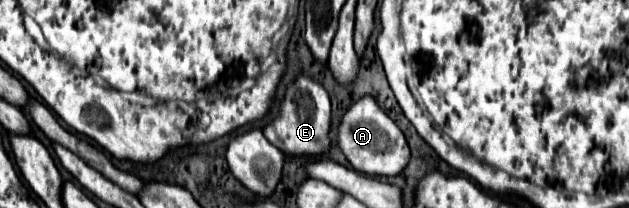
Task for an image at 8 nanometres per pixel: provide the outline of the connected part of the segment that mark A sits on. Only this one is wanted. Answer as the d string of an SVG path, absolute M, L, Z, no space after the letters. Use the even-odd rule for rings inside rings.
M364 96L348 108L340 122L336 144L346 154L352 168L368 176L398 176L410 162L410 146L402 130L382 112L372 96Z

